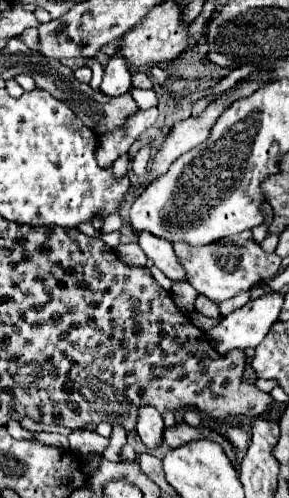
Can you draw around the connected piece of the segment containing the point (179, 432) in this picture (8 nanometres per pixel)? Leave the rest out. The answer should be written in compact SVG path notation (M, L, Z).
M180 423L180 425L176 425L176 427L172 427L172 429L166 429L166 431L164 431L164 443L166 443L168 447L172 447L172 449L176 449L176 447L180 447L180 445L184 445L184 443L190 443L190 441L194 441L194 439L210 439L210 441L220 443L220 445L222 445L222 449L226 451L228 459L232 461L232 465L234 465L234 467L238 467L232 443L230 443L228 439L224 439L222 435L214 433L214 431L198 429L198 427L190 427L188 423Z

